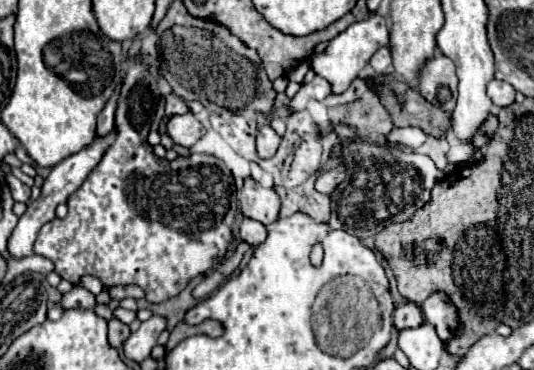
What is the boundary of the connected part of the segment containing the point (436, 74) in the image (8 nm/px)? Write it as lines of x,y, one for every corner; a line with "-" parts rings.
442,53
428,61
420,73
420,95
432,105
444,105
444,101
456,93
456,85
458,79
454,73
454,63

